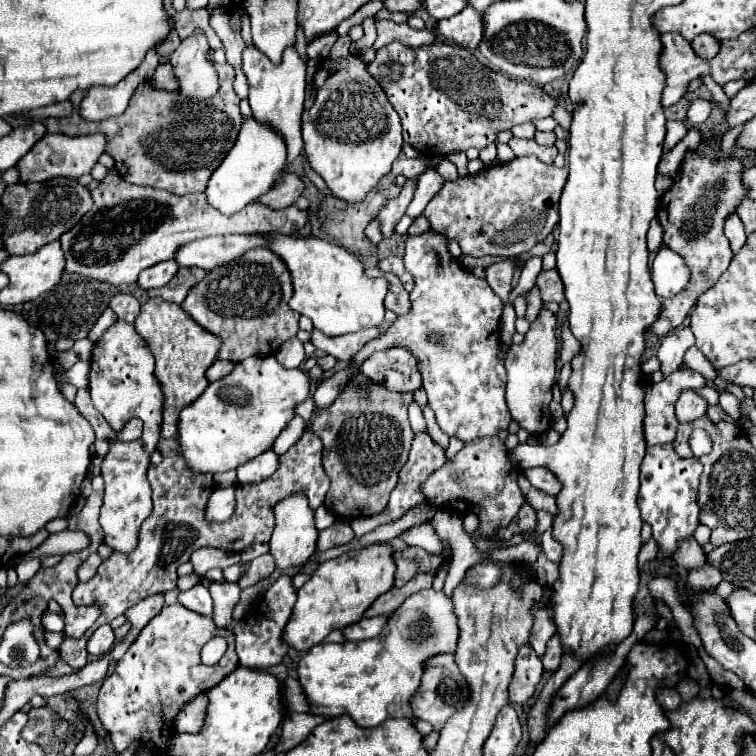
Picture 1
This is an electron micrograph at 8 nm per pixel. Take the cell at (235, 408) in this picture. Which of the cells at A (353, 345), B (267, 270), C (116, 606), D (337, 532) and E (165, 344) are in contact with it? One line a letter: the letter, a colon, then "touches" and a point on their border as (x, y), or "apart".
A: apart
B: touches (254, 355)
C: touches (186, 462)
D: apart
E: touches (185, 407)

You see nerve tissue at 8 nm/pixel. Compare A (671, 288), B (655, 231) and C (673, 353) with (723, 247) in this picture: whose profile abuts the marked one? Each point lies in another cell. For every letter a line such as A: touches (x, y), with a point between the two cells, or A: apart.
A: touches (687, 267)
B: touches (663, 230)
C: touches (670, 331)

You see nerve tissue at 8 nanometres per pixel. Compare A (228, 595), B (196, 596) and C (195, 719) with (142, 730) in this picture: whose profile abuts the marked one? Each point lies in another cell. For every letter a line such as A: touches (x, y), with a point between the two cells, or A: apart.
A: touches (217, 626)
B: touches (192, 609)
C: touches (183, 706)

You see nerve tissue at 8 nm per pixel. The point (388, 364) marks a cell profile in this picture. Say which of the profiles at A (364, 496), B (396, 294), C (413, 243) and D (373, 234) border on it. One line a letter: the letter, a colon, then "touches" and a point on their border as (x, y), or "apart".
A: touches (389, 388)
B: apart
C: touches (411, 355)
D: apart

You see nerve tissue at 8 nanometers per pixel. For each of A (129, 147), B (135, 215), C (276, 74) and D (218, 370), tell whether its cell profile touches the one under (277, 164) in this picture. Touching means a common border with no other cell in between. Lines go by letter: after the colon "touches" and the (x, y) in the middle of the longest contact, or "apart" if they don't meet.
A: touches (224, 157)
B: touches (226, 213)
C: touches (275, 133)
D: apart

